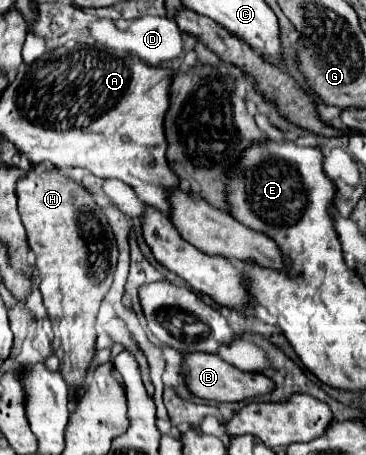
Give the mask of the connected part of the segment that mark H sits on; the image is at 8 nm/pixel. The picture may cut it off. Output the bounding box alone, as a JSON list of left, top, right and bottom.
[17,168,117,390]

